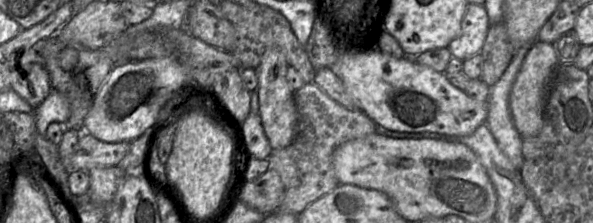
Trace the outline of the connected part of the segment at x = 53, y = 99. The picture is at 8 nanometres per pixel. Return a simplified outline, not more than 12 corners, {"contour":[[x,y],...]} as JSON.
{"contour":[[57,90],[34,108],[38,134],[52,122],[66,124],[67,98]]}

